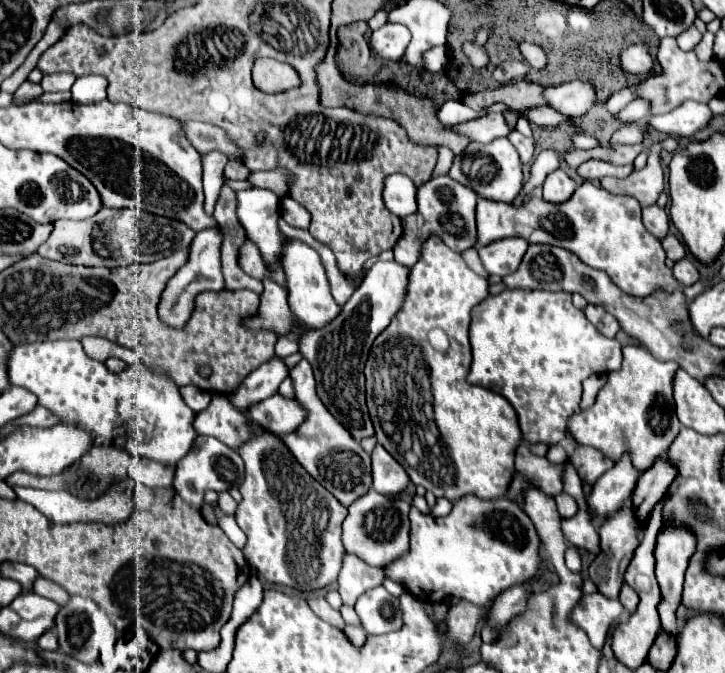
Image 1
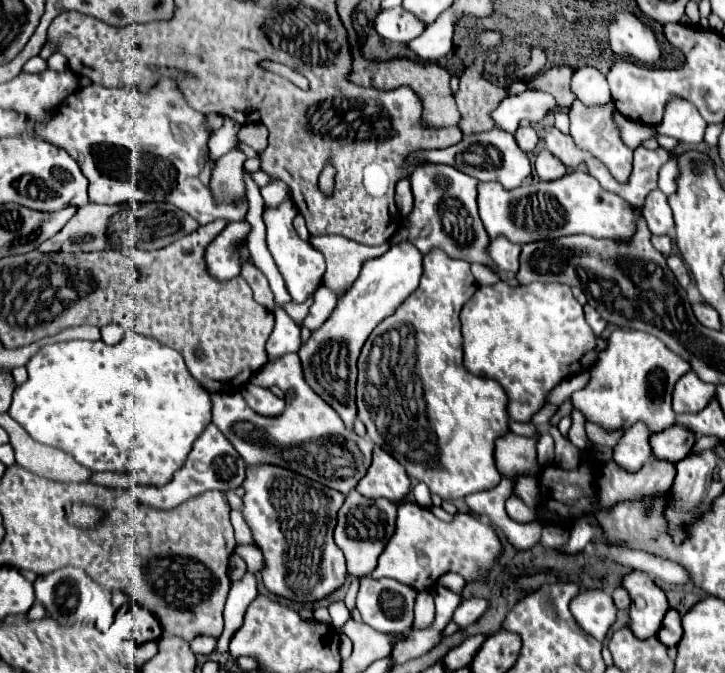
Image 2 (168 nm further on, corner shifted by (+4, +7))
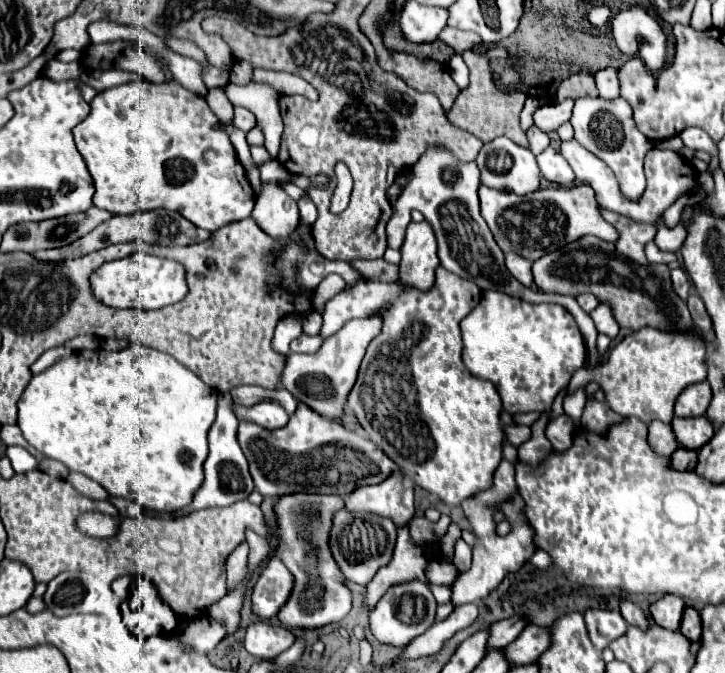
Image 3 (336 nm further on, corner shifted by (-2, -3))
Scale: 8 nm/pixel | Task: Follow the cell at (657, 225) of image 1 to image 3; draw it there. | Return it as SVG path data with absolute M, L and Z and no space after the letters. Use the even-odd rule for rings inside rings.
M656 222L656 238L654 242L658 244L658 248L666 250L666 252L678 252L684 244L684 238L686 238L686 230L678 224L676 228L666 228L662 222Z

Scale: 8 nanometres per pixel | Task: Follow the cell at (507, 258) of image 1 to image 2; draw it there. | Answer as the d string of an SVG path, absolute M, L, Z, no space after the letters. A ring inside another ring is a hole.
M498 236L488 244L488 256L492 256L496 268L500 272L518 272L518 256L522 246L512 244L506 236Z

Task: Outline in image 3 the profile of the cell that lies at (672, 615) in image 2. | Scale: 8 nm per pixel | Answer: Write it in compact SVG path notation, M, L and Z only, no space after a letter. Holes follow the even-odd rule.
M686 608L680 630L682 630L682 634L684 634L686 638L690 638L692 642L700 640L700 634L702 634L702 620L700 620L700 612L698 612L696 608Z

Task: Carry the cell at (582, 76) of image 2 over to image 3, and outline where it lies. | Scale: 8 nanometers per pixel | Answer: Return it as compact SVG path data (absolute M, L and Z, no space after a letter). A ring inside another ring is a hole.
M602 68L594 74L596 86L600 92L600 98L616 98L620 94L620 82L618 82L618 68Z

